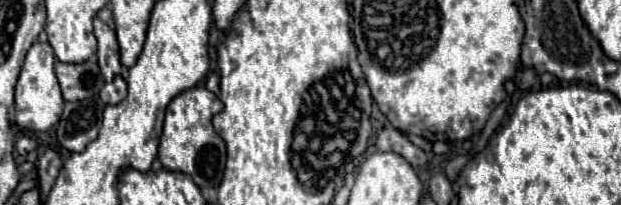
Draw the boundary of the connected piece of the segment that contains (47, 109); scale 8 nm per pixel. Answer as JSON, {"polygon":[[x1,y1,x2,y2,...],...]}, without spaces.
{"polygon":[[34,41,26,53,18,83,16,83,16,123,28,131,46,131,54,127,62,115,64,99,54,75,54,51,48,43]]}

